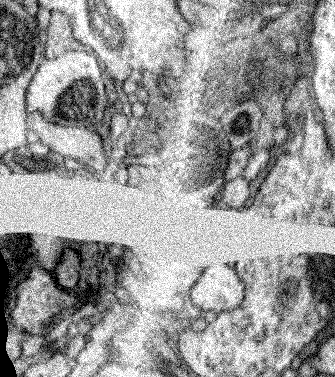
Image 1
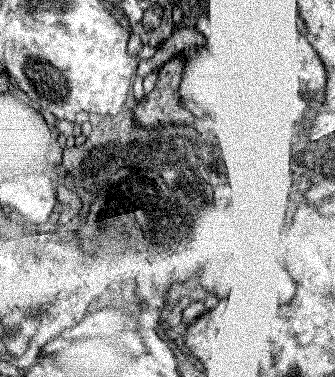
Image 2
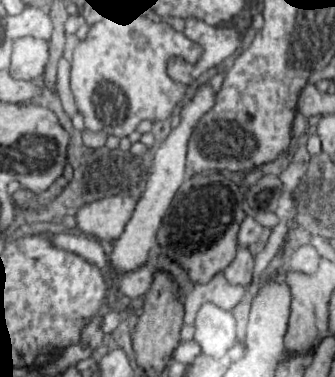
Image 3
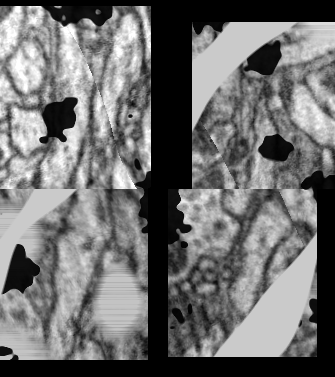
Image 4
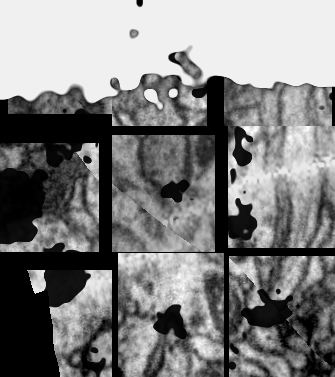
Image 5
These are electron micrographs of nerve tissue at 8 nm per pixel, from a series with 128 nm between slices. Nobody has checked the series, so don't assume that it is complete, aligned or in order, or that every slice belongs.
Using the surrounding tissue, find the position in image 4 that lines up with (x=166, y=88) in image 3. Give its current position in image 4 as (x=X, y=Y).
(x=225, y=229)

